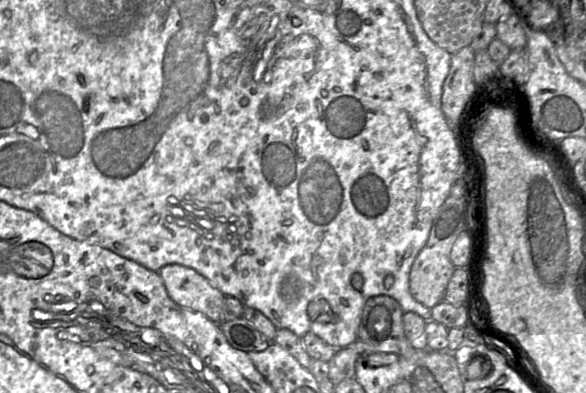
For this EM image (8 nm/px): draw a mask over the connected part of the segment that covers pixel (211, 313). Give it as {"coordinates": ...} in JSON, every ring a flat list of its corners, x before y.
{"coordinates":[[168,264,158,270,169,297,179,306,201,313,211,321,223,322,225,296,195,269]]}

